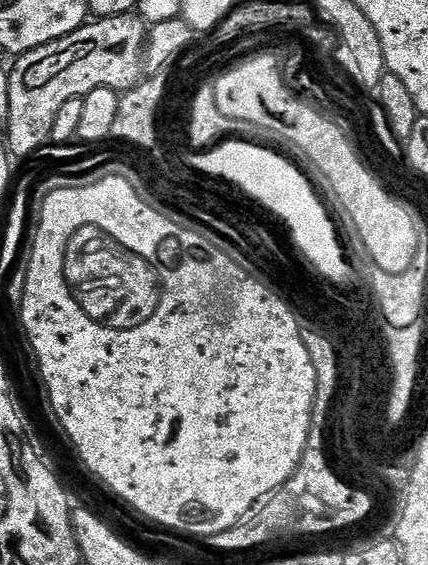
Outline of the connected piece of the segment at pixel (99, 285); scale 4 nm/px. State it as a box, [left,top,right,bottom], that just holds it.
[64,225,162,327]

